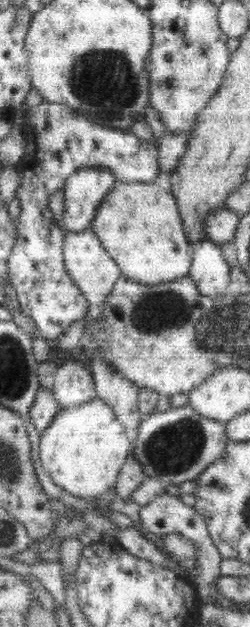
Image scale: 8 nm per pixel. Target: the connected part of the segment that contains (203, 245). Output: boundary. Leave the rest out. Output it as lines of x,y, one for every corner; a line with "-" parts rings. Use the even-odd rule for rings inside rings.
206,238
196,242
191,252
193,260
189,276
194,280
198,292
212,298
226,295
231,268
220,252
220,245

